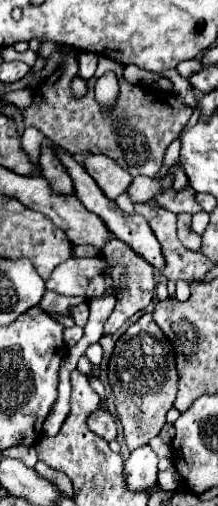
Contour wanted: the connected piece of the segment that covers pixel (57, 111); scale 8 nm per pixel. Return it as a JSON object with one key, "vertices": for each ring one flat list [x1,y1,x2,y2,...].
{"vertices":[[70,50,66,62,50,76,46,78,36,90,32,104,28,108,22,108,24,126,38,128,44,136,48,136,54,144,68,150,70,154,104,154,112,160,116,160,128,174,132,176,156,176,162,168,166,148,172,144,172,140,178,138,178,134,188,124,192,110,186,106,176,94,172,92,148,92,144,86,128,84,122,78,122,64,116,64,110,58,100,56,98,62,98,76,104,72,114,72,120,82,120,102,114,110,106,112,102,110,94,100,94,80,88,82,88,94,82,100,76,100,70,92,70,82,76,76,76,58]]}

